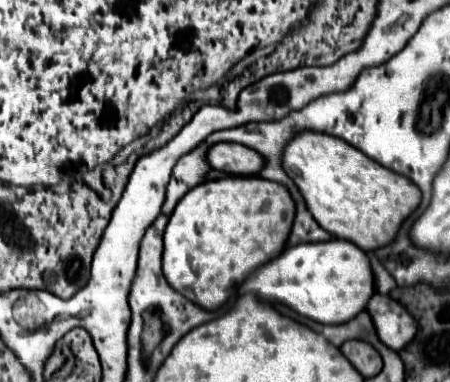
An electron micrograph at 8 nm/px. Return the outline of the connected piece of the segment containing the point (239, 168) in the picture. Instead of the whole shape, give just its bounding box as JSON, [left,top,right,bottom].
[208,143,264,175]

